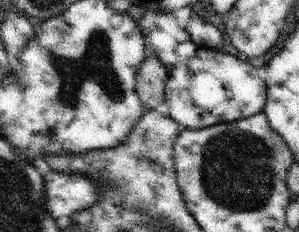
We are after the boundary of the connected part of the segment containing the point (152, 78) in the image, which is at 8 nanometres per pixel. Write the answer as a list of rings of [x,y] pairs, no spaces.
[[[146,44],[145,58],[135,79],[135,90],[145,111],[153,111],[165,102],[167,77],[167,68],[158,60],[156,52],[152,52],[150,44]]]

